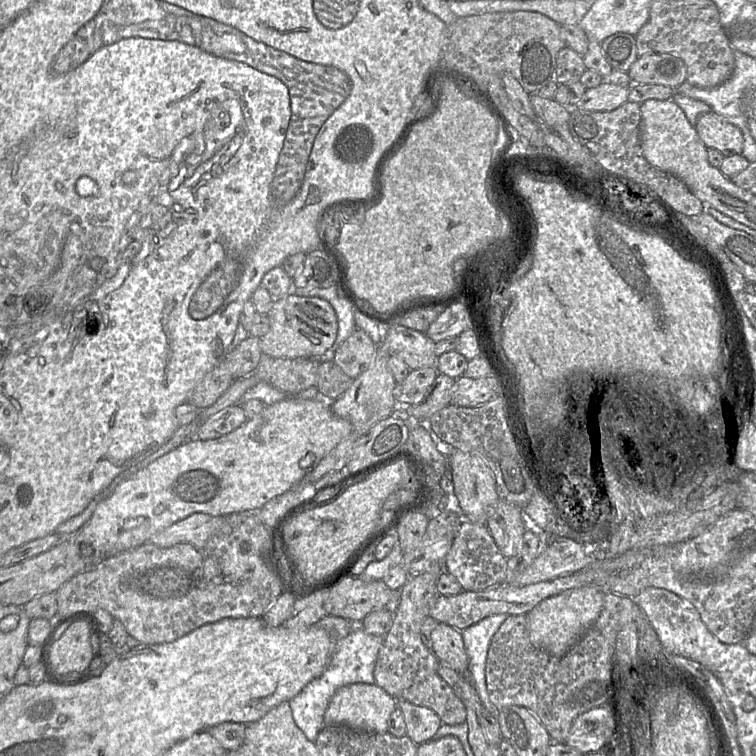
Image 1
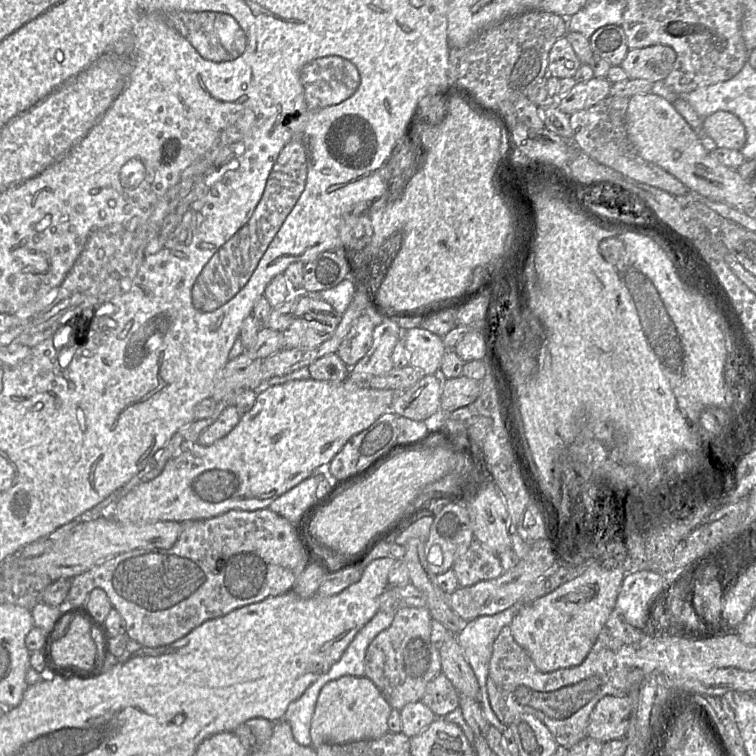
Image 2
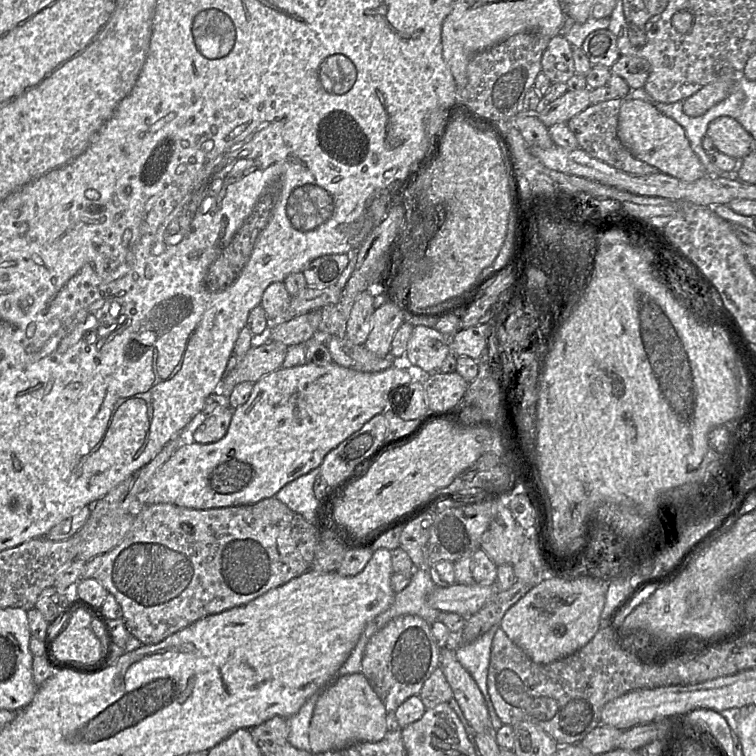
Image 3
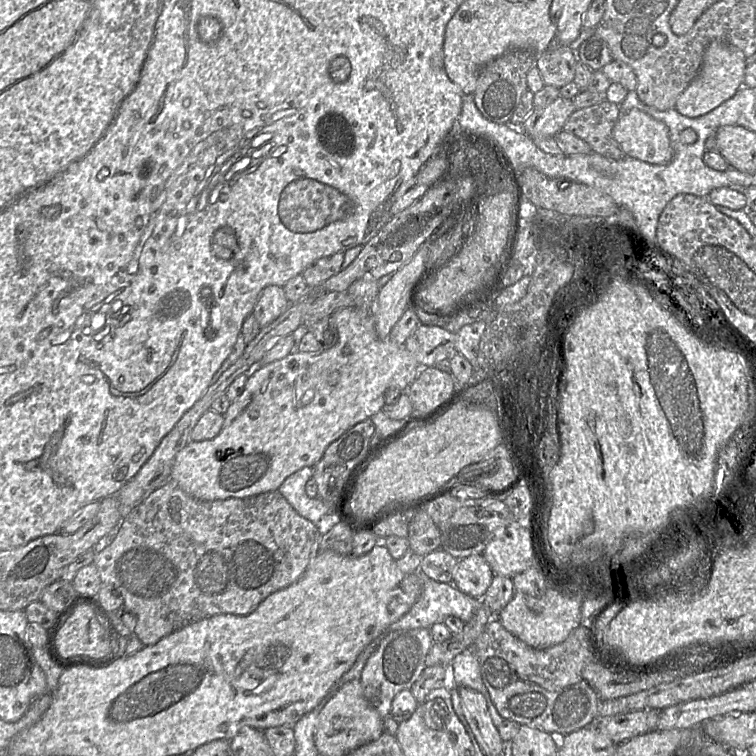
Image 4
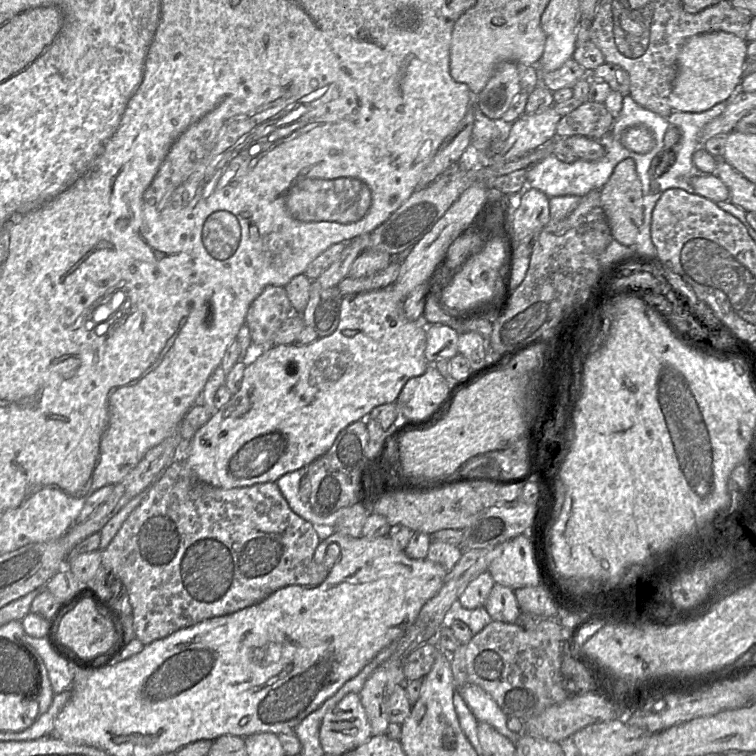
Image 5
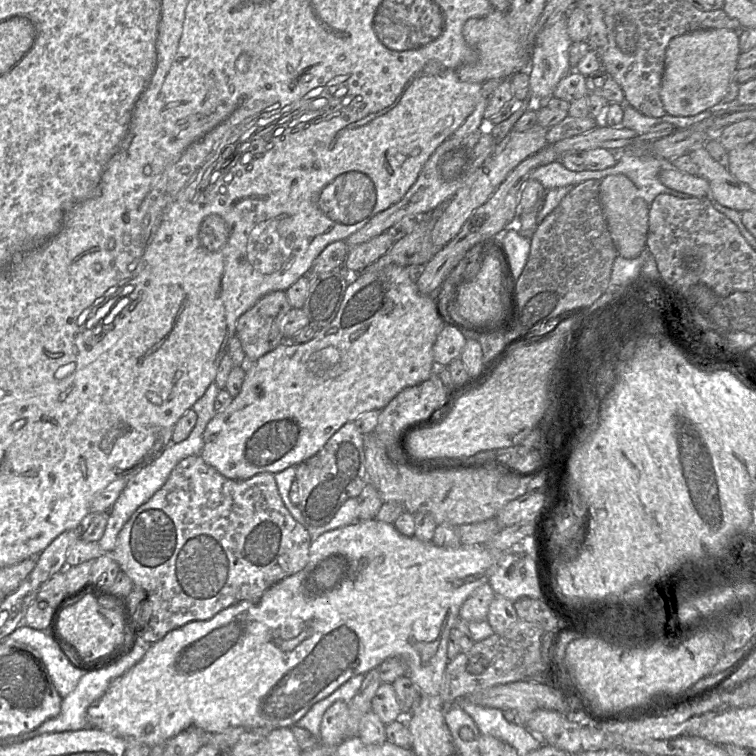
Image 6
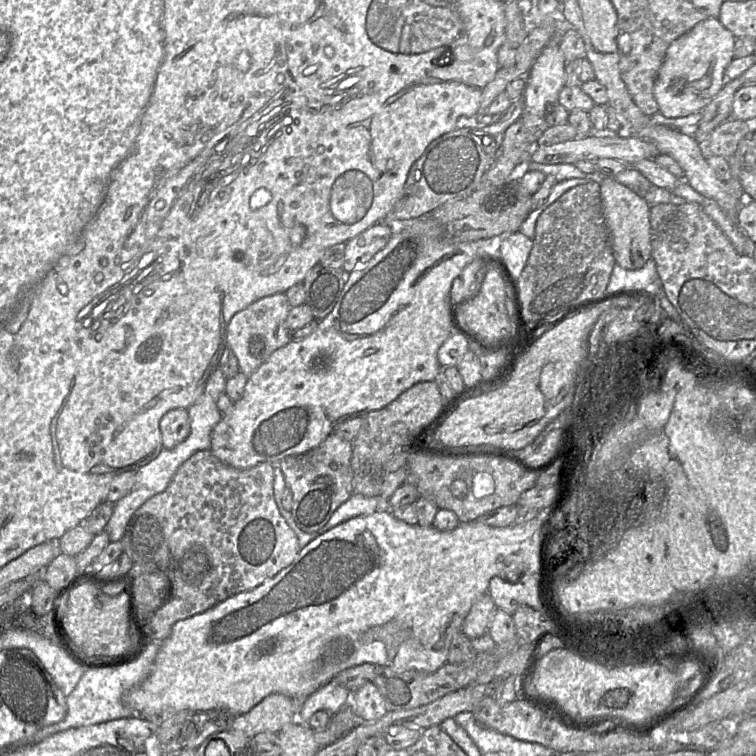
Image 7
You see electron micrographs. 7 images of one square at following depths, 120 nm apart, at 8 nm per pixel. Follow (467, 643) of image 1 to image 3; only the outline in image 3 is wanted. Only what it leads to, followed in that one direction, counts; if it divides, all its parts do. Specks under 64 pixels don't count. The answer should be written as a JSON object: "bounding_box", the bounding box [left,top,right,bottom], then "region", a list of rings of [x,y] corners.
{"bounding_box":[455,626,503,731],"region":[[[493,626],[474,642],[458,645],[455,649],[457,661],[471,675],[484,697],[494,731],[497,731],[503,723],[498,718],[488,693],[487,674],[492,640],[498,627]]]}

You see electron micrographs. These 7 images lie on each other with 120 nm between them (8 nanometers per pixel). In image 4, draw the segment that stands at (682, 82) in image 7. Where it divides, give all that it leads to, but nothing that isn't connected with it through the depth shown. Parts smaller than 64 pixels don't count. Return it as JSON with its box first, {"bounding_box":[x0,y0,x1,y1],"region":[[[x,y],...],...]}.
{"bounding_box":[675,41,749,118],"region":[[[713,41],[706,48],[700,70],[677,98],[675,109],[684,116],[696,118],[707,114],[735,95],[743,86],[749,61],[743,52],[722,41]]]}

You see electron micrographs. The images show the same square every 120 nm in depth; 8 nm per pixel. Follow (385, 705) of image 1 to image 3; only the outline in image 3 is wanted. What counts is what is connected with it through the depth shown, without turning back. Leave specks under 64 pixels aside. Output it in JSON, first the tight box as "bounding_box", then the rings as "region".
{"bounding_box":[309,672,388,755],"region":[[[361,672],[336,677],[314,708],[309,727],[310,752],[317,755],[354,743],[378,742],[388,731],[386,714],[383,703]]]}

